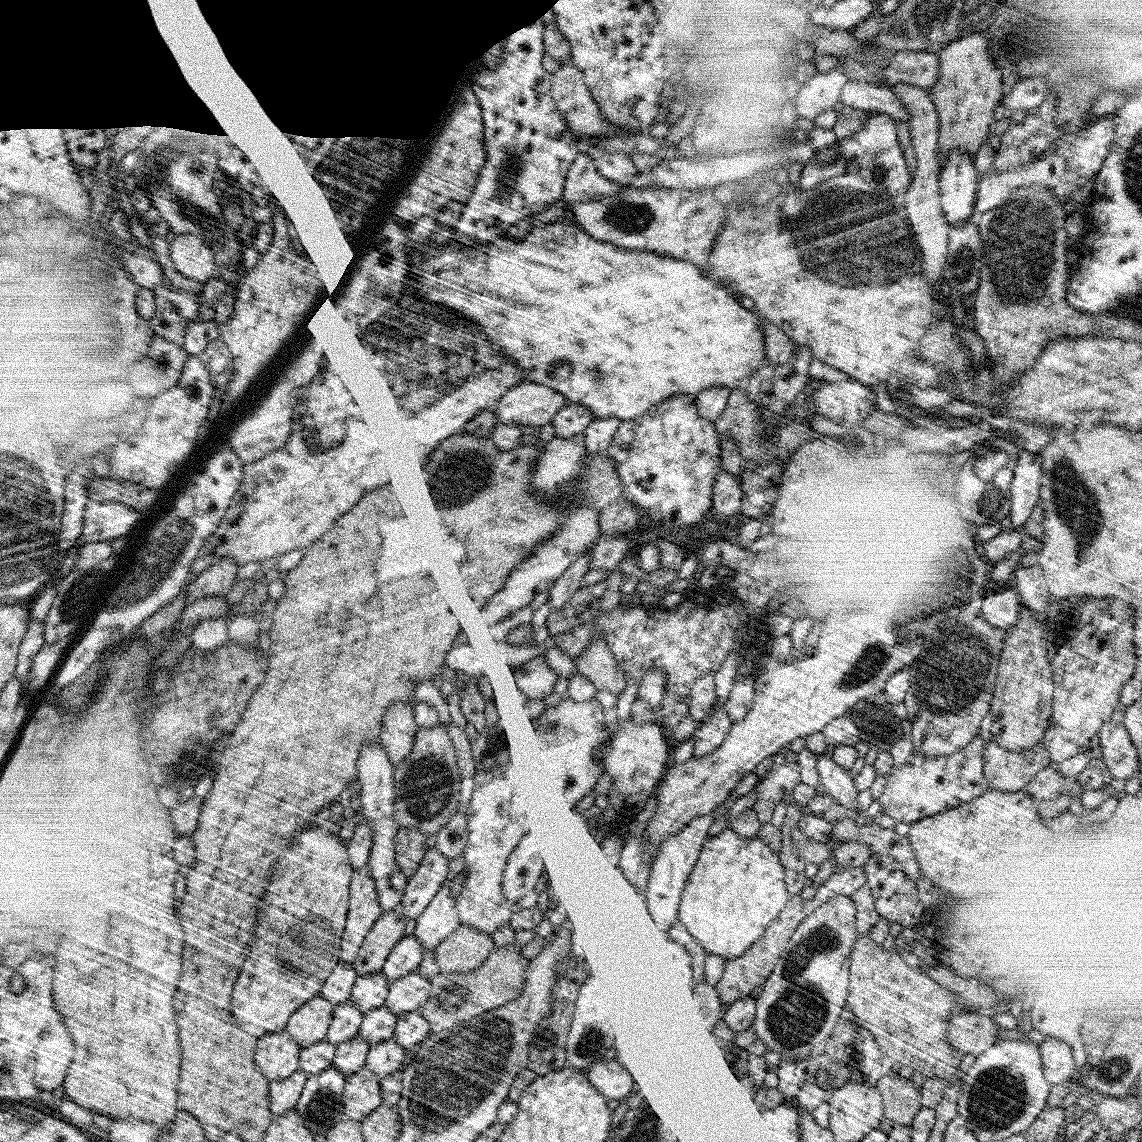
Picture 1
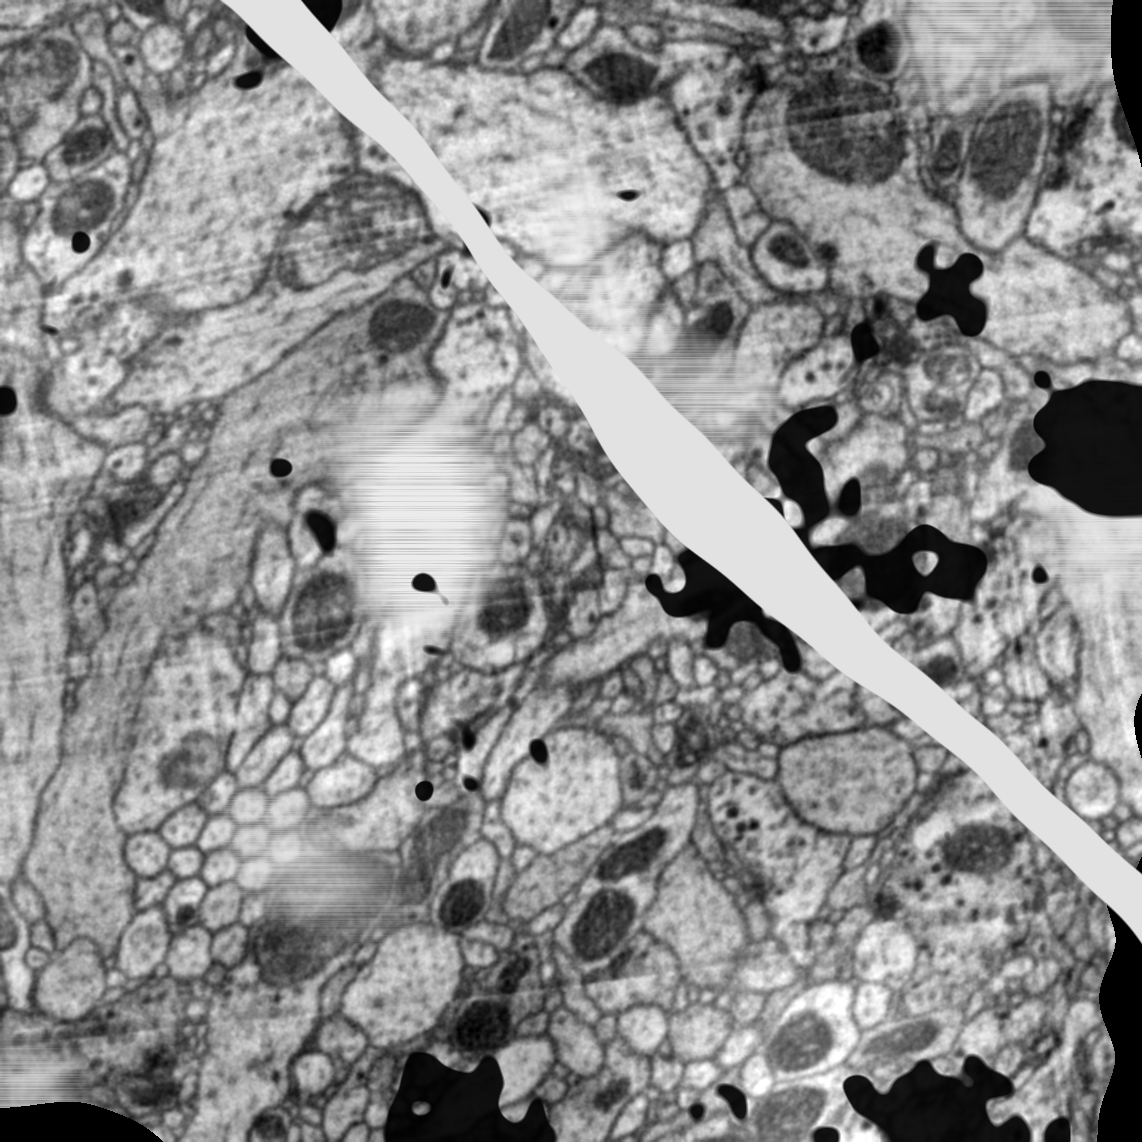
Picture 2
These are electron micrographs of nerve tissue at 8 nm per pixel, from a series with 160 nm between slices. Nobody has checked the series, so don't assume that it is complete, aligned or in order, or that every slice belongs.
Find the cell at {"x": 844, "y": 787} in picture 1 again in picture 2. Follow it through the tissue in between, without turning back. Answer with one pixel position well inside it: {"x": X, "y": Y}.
{"x": 680, "y": 659}

